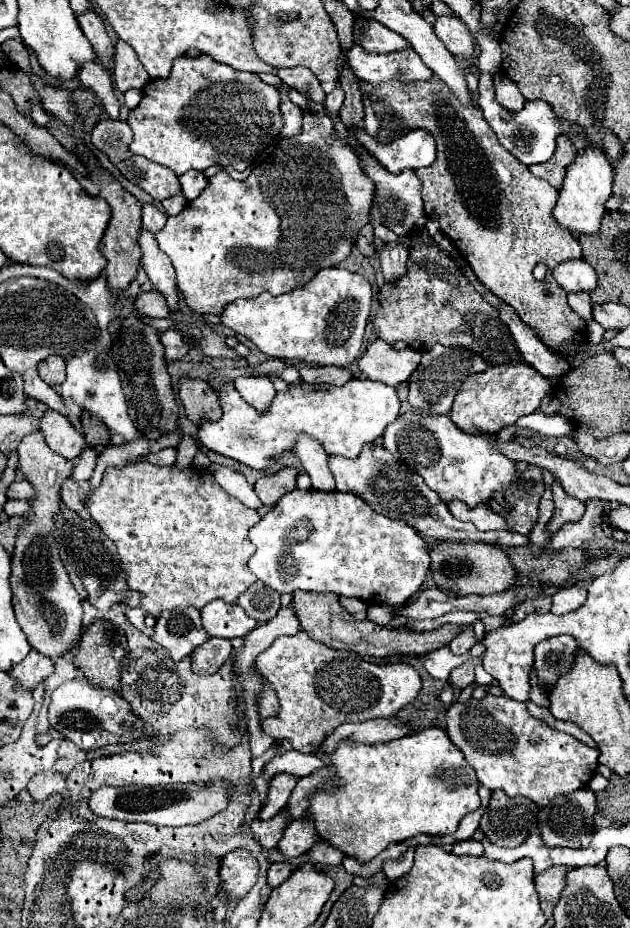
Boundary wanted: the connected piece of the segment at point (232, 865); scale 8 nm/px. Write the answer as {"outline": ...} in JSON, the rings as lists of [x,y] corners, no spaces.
{"outline":[[[236,849],[222,859],[222,889],[232,899],[242,899],[258,881],[258,861],[246,849]]]}

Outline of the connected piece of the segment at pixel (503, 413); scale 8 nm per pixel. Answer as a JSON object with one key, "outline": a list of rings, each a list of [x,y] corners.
{"outline":[[[510,363],[488,367],[486,371],[472,375],[464,381],[454,397],[450,419],[470,435],[494,433],[506,425],[512,425],[518,417],[530,415],[540,407],[542,397],[550,391],[550,383],[534,367],[526,363]]]}

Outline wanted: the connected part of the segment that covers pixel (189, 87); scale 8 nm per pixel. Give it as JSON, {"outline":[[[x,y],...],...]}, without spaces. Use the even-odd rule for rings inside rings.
{"outline":[[[184,55],[174,61],[170,77],[150,79],[144,85],[142,101],[130,111],[128,123],[134,133],[130,151],[172,169],[176,175],[186,173],[190,167],[204,171],[214,163],[234,165],[234,169],[244,171],[252,165],[254,153],[274,143],[282,131],[280,91],[266,85],[256,73],[236,71],[216,63],[210,55]],[[220,137],[222,149],[212,143]]]}

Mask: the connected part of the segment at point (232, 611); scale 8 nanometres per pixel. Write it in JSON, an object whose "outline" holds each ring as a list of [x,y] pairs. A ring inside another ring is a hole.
{"outline":[[[222,599],[210,601],[200,611],[202,611],[202,625],[206,633],[212,637],[224,637],[224,639],[244,637],[258,625],[244,613],[242,607],[238,607],[236,603],[226,603]]]}

